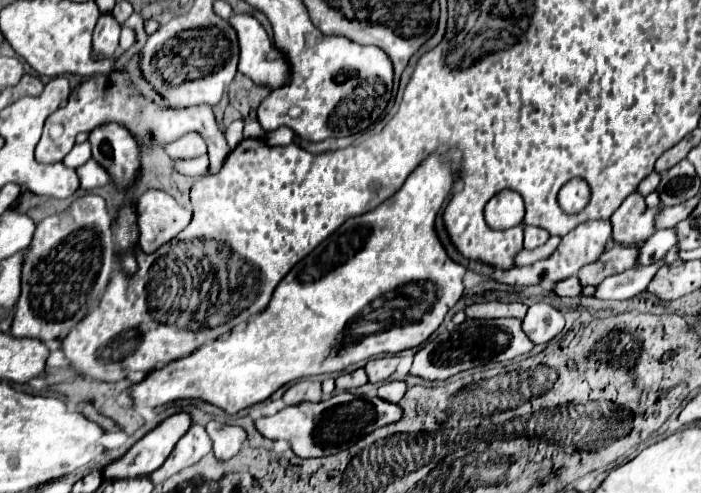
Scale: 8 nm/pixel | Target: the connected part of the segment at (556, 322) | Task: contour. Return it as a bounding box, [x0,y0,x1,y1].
[523,303,563,345]

